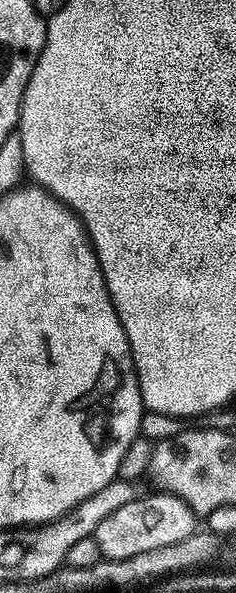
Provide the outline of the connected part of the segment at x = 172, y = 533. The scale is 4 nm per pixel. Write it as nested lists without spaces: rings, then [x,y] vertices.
[[[159,490],[156,496],[148,494],[129,506],[121,506],[114,514],[109,514],[101,526],[97,526],[94,537],[108,560],[133,558],[133,554],[145,554],[145,550],[157,550],[157,546],[173,546],[197,531],[196,512],[179,496],[172,496],[166,490]]]

